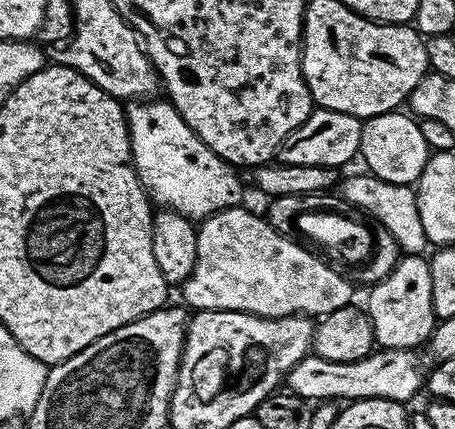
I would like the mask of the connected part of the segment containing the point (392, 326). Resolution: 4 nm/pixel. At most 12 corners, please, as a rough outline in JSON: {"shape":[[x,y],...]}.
{"shape":[[402,255],[368,289],[374,341],[417,350],[435,327],[431,270]]}

